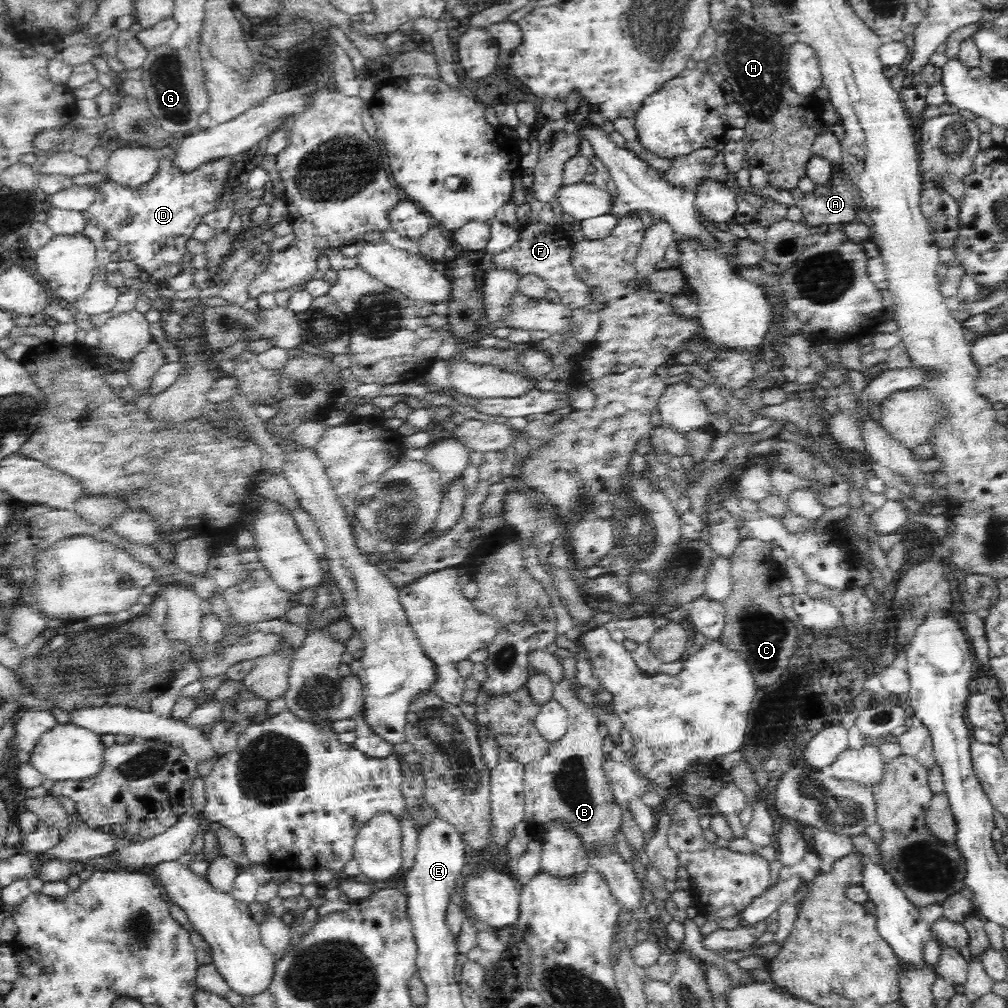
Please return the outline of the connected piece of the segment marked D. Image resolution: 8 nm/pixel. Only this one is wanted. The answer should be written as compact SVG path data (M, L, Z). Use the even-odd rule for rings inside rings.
M176 145L162 148L164 157L150 182L131 189L105 180L94 187L94 202L81 212L88 223L118 243L122 260L136 264L140 271L157 282L176 278L182 272L187 242L196 226L203 222L203 217L223 205L223 189L229 183L229 171L234 165L232 158L220 159L202 165L190 174L182 173L172 163Z

